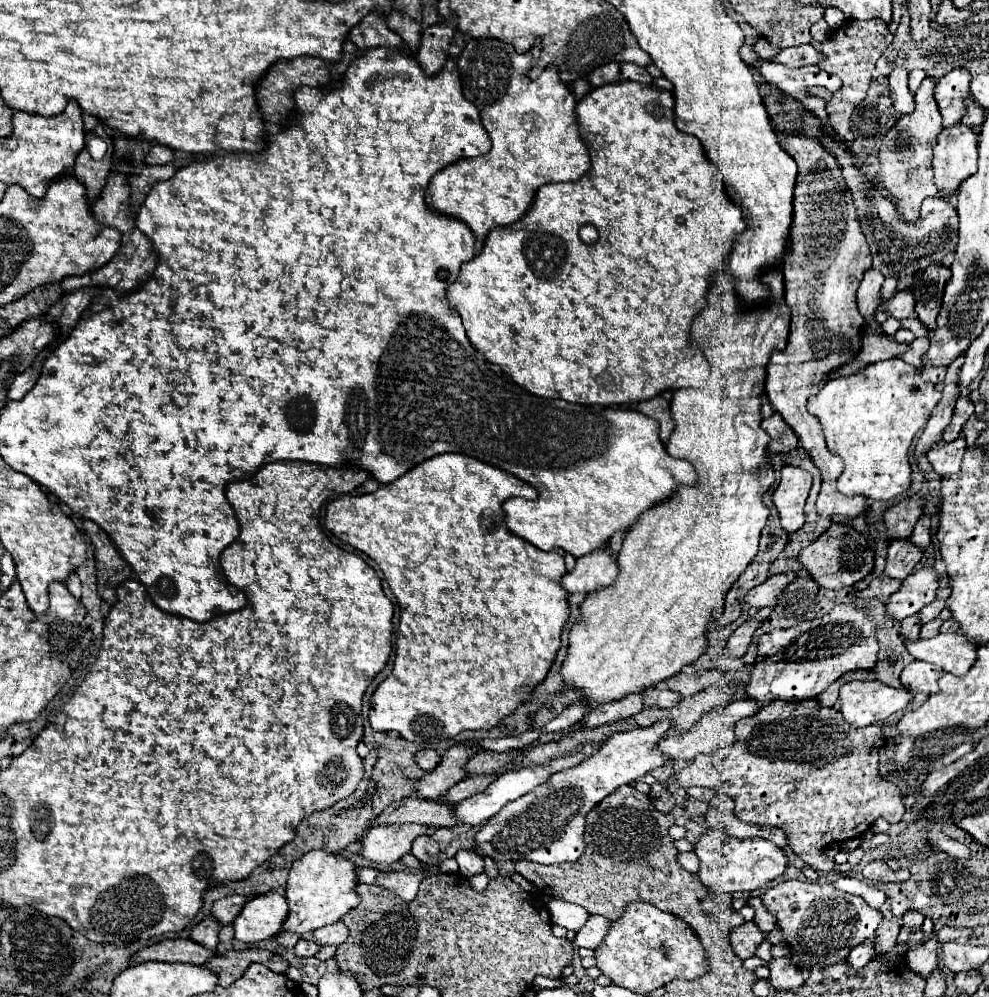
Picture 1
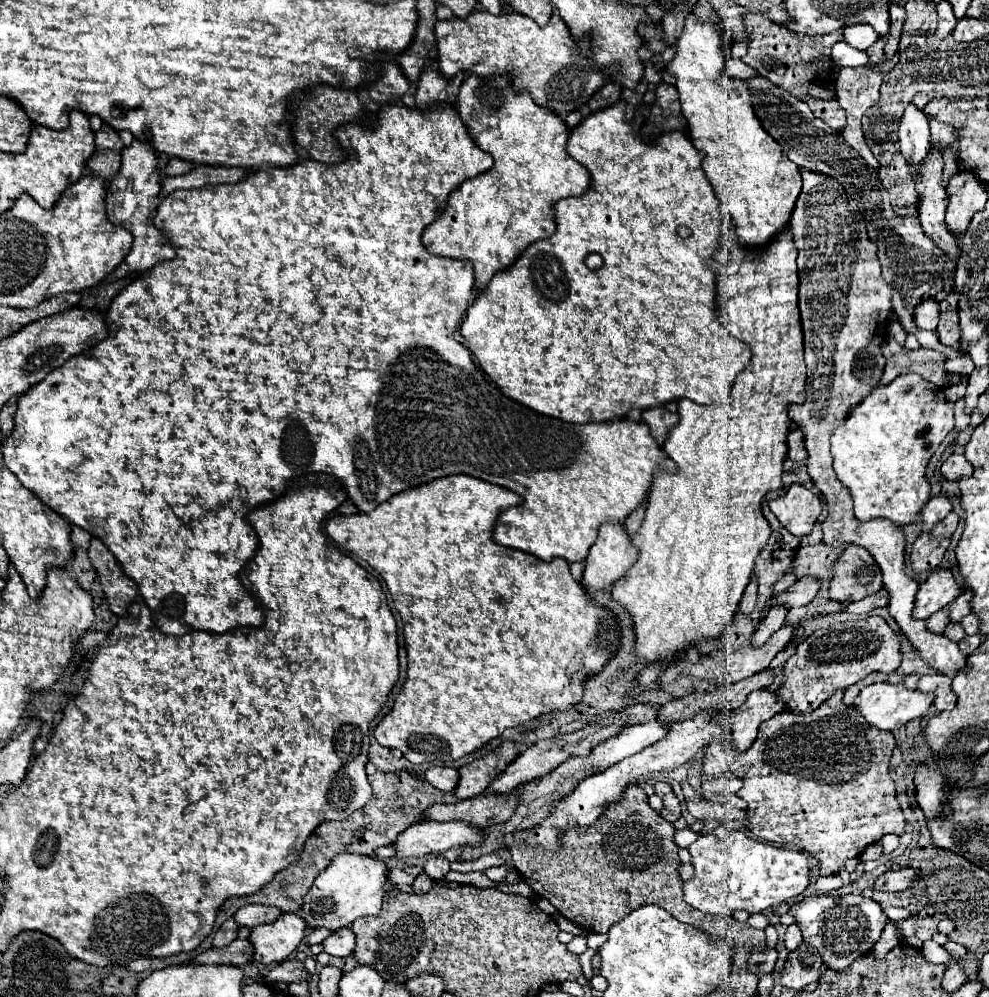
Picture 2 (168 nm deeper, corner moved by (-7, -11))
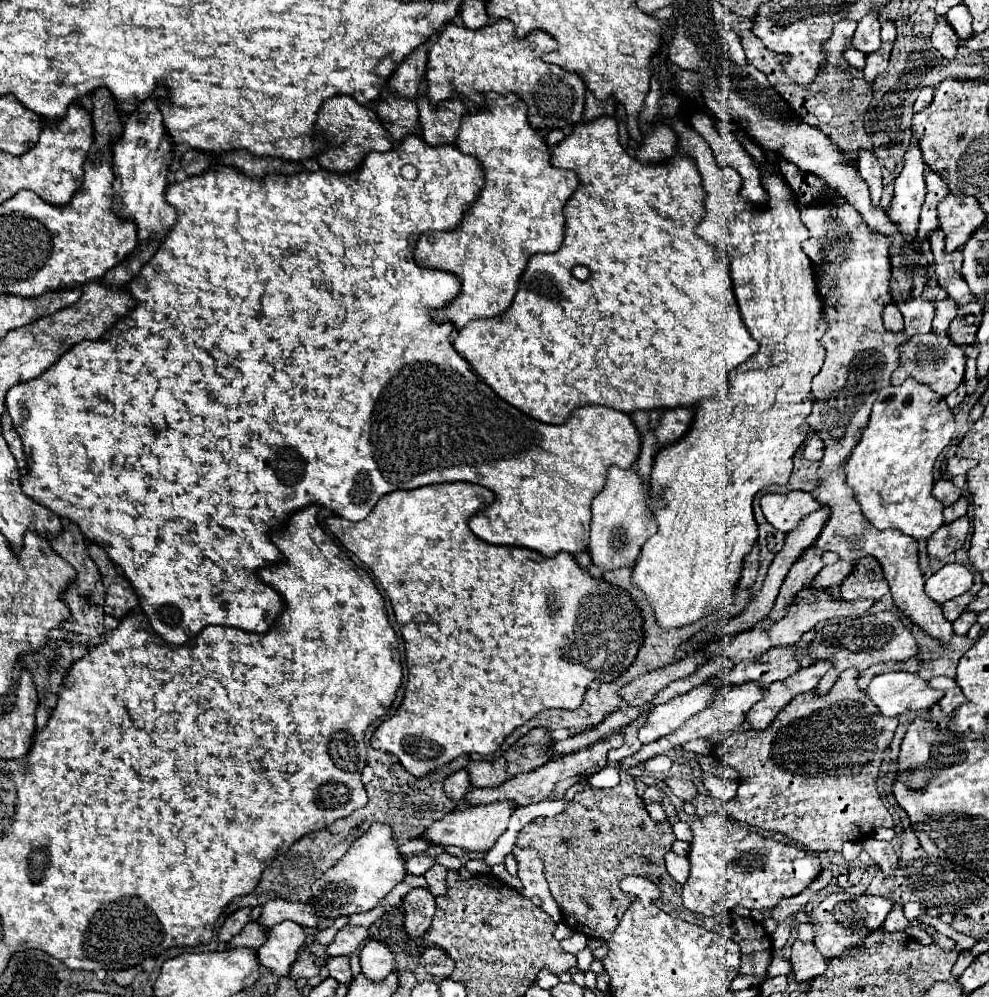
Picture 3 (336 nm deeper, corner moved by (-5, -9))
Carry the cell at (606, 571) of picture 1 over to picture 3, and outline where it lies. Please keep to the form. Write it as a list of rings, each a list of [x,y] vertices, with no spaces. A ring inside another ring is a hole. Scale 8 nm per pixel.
[[[610,467],[604,491],[592,501],[592,531],[590,531],[590,557],[602,571],[632,567],[648,537],[656,533],[656,521],[648,511],[648,489],[634,469]]]

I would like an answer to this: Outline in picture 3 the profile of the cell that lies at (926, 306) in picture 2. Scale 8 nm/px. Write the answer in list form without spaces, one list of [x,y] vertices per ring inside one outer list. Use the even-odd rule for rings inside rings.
[[[940,299],[940,301],[934,301],[936,305],[936,315],[932,319],[932,331],[936,333],[946,333],[950,321],[956,317],[956,303],[952,299]]]

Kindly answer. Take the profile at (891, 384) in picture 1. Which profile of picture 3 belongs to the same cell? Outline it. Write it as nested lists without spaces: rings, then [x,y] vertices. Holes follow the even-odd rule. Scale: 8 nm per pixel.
[[[906,379],[902,385],[888,385],[878,391],[876,403],[872,407],[868,425],[860,429],[860,439],[856,441],[852,455],[846,463],[846,485],[854,491],[856,501],[860,503],[862,515],[876,529],[898,529],[914,539],[928,539],[942,523],[944,505],[932,497],[932,469],[936,457],[950,443],[954,435],[954,415],[946,405],[944,397],[932,391],[928,385],[918,383],[916,379]]]

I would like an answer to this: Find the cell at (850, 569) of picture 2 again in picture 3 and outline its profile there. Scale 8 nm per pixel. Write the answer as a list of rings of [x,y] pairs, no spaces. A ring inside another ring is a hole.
[[[862,557],[852,573],[840,583],[840,595],[846,601],[856,599],[880,599],[888,593],[888,583],[884,579],[880,563],[872,557]]]

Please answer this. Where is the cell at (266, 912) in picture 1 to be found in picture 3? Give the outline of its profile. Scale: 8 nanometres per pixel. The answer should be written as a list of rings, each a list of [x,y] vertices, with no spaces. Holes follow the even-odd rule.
[[[284,921],[274,927],[268,927],[266,935],[266,943],[256,951],[258,961],[274,975],[288,975],[290,965],[296,959],[296,951],[306,939],[304,929],[292,921]]]

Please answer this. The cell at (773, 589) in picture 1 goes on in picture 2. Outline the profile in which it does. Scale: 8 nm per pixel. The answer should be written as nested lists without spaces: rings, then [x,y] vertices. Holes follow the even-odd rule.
[[[802,577],[786,593],[778,595],[776,605],[786,605],[786,607],[808,605],[816,597],[818,589],[820,589],[820,579],[818,577]]]

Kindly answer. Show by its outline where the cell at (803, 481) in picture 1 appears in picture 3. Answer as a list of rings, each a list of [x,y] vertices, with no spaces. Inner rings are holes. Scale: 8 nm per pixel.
[[[788,491],[788,493],[768,493],[760,499],[762,513],[768,523],[772,523],[778,531],[792,531],[798,523],[820,509],[820,503],[806,491]]]

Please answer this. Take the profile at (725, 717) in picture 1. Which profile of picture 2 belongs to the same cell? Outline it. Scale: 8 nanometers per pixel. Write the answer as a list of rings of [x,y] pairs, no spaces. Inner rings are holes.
[[[758,689],[748,695],[748,699],[742,707],[734,709],[732,715],[726,715],[722,719],[722,723],[732,727],[734,747],[738,751],[746,751],[754,743],[760,723],[768,721],[770,717],[774,717],[776,713],[780,713],[784,709],[786,709],[786,703],[780,701],[776,691]]]

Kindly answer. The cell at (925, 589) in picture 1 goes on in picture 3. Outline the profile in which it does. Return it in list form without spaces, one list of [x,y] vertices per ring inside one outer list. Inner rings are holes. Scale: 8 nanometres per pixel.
[[[950,563],[926,579],[926,595],[942,605],[944,601],[966,593],[972,585],[972,571],[960,563]]]

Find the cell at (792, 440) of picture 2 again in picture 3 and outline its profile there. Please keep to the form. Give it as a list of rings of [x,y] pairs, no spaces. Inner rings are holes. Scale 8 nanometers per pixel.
[[[810,431],[806,443],[802,445],[804,457],[806,457],[808,461],[818,461],[820,455],[822,455],[822,451],[824,451],[824,443],[820,443],[820,437],[818,437],[814,431]]]

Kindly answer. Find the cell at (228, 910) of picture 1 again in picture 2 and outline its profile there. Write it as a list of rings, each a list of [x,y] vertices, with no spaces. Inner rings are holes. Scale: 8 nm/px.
[[[246,905],[242,907],[234,919],[238,925],[246,925],[246,927],[256,927],[262,923],[274,923],[284,911],[280,911],[278,907],[266,907],[266,905]]]

